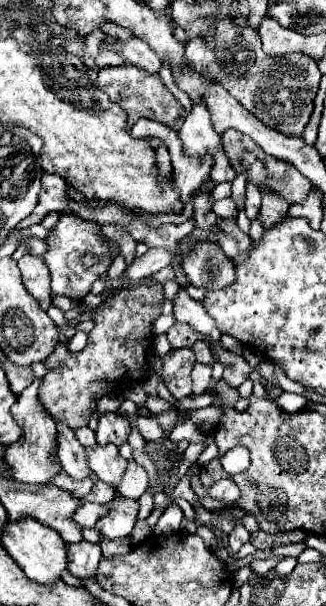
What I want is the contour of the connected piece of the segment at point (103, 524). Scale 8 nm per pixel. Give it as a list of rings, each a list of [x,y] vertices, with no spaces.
[[[114,497],[112,501],[106,503],[106,509],[108,513],[96,521],[94,529],[100,531],[108,539],[128,537],[136,523],[138,501],[126,499],[126,497]]]

